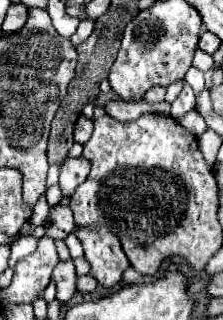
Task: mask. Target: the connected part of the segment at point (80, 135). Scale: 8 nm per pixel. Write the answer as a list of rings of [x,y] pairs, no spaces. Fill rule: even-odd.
[[[81,115],[81,117],[75,121],[75,131],[73,131],[75,143],[81,143],[81,145],[87,143],[89,137],[91,137],[91,133],[93,133],[93,121],[87,119],[85,115]]]

